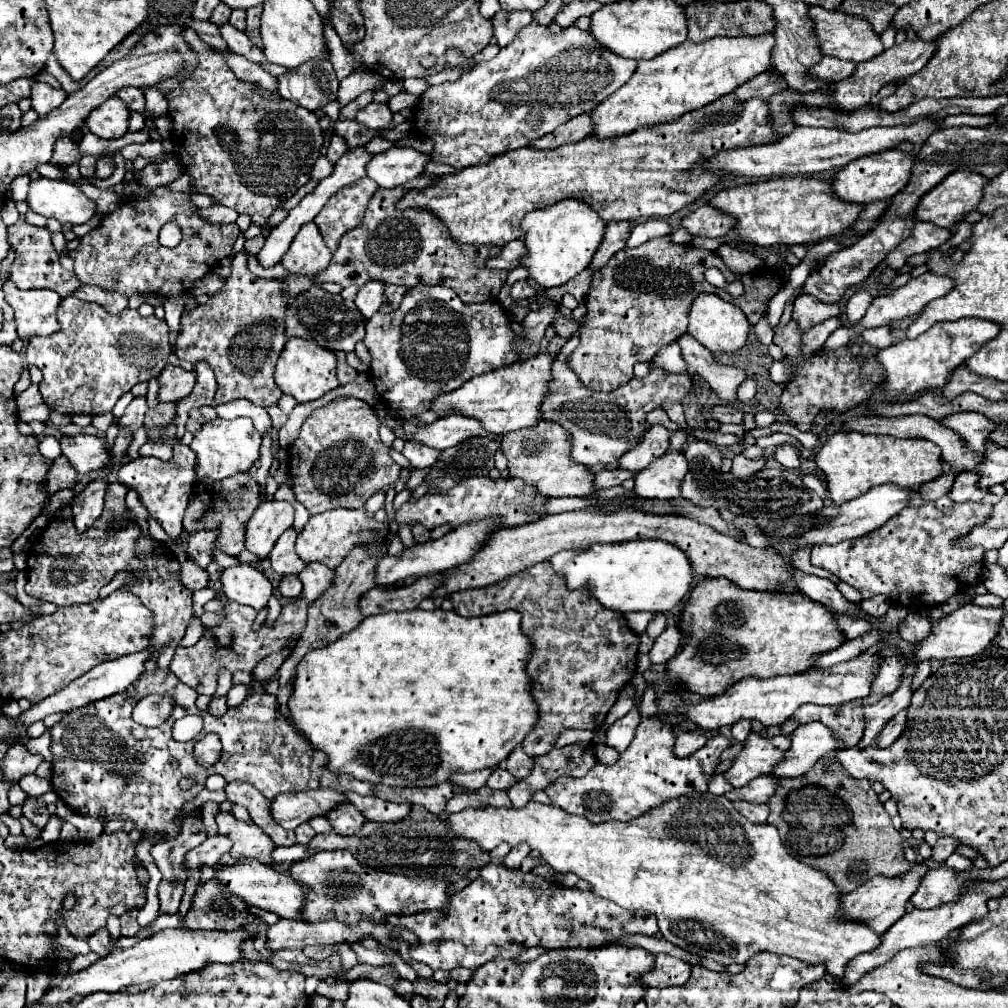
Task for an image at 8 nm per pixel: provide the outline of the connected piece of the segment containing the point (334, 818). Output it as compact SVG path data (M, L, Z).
M344 801L344 805L338 805L338 809L332 809L332 813L328 813L326 819L330 821L332 829L340 835L356 833L356 829L360 829L360 825L364 825L364 817L348 801Z

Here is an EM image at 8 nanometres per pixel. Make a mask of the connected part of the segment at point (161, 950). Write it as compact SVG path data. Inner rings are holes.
M164 929L152 937L142 939L138 945L114 951L102 959L98 959L94 965L76 971L66 973L62 977L60 987L50 987L40 997L38 1003L46 1005L60 1005L66 1001L72 1001L74 997L86 997L96 991L120 991L122 987L136 985L136 983L160 983L164 979L174 979L178 975L198 971L210 963L236 963L240 961L240 947L238 943L248 939L250 933L244 929L238 931L190 931L190 929Z

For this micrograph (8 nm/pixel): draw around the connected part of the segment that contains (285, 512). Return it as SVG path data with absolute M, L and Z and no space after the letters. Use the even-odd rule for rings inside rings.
M264 499L262 505L254 511L250 521L246 523L246 539L244 547L258 555L260 559L268 557L278 537L292 527L294 523L294 507L288 501Z

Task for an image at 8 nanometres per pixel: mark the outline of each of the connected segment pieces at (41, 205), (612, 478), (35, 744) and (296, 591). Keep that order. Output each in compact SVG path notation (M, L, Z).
M46 177L30 181L26 203L38 215L54 217L60 223L72 225L86 223L96 213L94 203L72 183Z
M622 469L600 471L600 473L594 477L594 489L610 489L610 487L616 487L616 485L620 485L624 479L628 479L628 477L634 477L634 475L628 473L628 471L622 471Z
M50 729L44 731L42 737L38 739L30 739L28 743L24 743L32 753L40 753L46 761L52 761L52 753L50 753Z
M284 575L284 577L280 579L278 591L280 591L282 597L286 597L286 599L296 599L296 597L300 595L300 591L302 591L302 583L300 583L300 579L298 579L296 575Z

